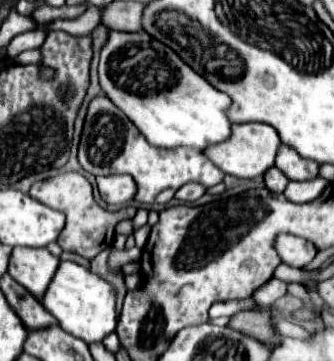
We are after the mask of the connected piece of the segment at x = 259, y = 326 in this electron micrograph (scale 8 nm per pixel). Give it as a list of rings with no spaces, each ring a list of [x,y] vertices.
[[[261,307],[259,311],[245,311],[245,313],[237,313],[231,317],[231,327],[239,329],[239,331],[247,331],[247,335],[255,335],[265,337],[265,339],[275,339],[275,333],[271,329],[271,315],[269,315],[271,307]]]

